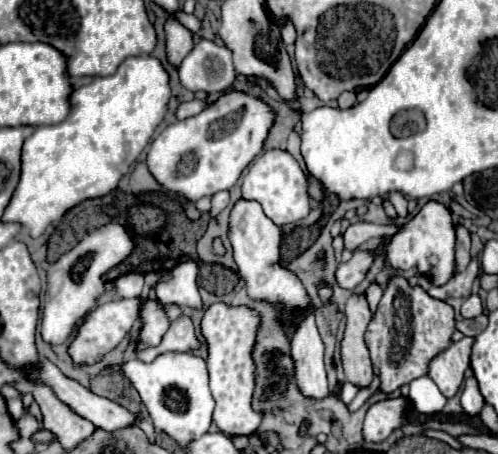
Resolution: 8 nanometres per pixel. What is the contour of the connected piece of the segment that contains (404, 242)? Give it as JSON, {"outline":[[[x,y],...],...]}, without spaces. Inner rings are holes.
{"outline":[[[429,201],[397,235],[391,237],[385,253],[387,265],[391,267],[417,267],[421,273],[427,273],[435,281],[435,285],[443,285],[445,281],[449,281],[455,269],[455,225],[449,209],[437,201]],[[429,257],[435,257],[435,265],[431,265]]]}

